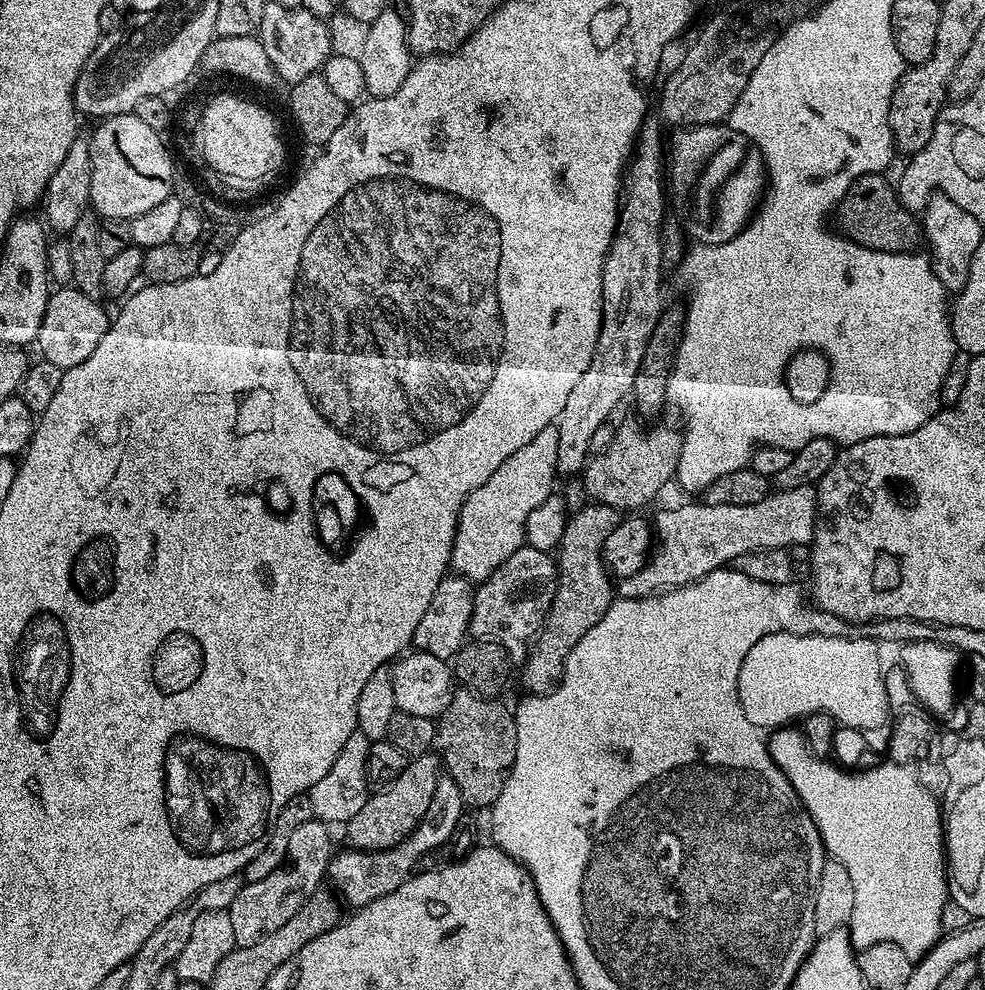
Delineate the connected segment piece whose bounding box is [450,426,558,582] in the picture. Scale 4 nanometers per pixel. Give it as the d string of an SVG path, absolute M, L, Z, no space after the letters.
M553 426L534 434L534 438L526 442L522 450L514 450L514 454L510 454L510 458L506 458L506 462L502 462L502 466L498 466L498 470L494 470L494 474L490 474L490 478L486 478L482 486L478 486L478 490L468 495L460 511L454 534L450 568L455 575L464 576L473 582L482 582L490 578L490 574L494 574L494 570L498 570L498 566L502 566L502 562L510 558L510 554L525 547L524 523L526 518L530 518L534 506L542 506L542 502L546 502L546 498L553 495L552 483L558 480L557 458L558 430Z

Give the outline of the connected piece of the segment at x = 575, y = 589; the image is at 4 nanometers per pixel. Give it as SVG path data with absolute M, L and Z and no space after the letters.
M588 502L571 513L558 549L556 597L552 599L544 625L522 661L524 673L520 680L528 687L529 693L547 694L559 684L564 677L564 663L570 650L582 642L582 634L595 626L612 604L614 580L604 565L604 543L610 538L610 530L614 530L621 519L617 509L595 502Z

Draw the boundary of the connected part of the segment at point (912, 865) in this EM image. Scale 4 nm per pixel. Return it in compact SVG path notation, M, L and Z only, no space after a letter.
M790 726L767 737L768 753L790 786L803 802L804 809L820 831L824 851L833 861L841 863L850 876L853 949L869 948L878 942L894 942L902 946L906 958L920 960L935 946L942 935L942 910L949 903L946 890L946 857L944 854L944 826L942 808L938 800L927 793L918 782L915 765L909 768L880 768L880 772L860 776L840 776L828 765L816 764L804 752L799 736Z

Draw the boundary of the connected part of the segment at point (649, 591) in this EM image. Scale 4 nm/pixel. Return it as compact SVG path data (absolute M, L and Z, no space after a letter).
M810 484L794 490L769 491L762 502L750 502L746 506L697 502L662 510L654 519L655 550L642 570L617 583L617 595L623 599L636 599L684 588L709 576L714 570L731 565L739 556L760 552L764 548L796 550L799 544L811 545L817 515L816 489Z

